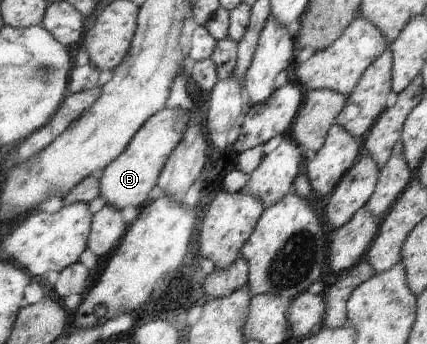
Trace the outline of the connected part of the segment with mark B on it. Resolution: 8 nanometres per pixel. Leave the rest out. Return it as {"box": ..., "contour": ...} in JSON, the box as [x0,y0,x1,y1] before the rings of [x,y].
{"box":[100,107,190,210],"contour":[[[179,107],[165,109],[155,114],[146,126],[135,134],[125,152],[104,168],[100,179],[100,189],[101,196],[107,203],[123,210],[129,205],[142,208],[149,202],[149,194],[158,185],[163,167],[183,140],[183,134],[186,134],[190,121],[187,114],[186,110]]]}

